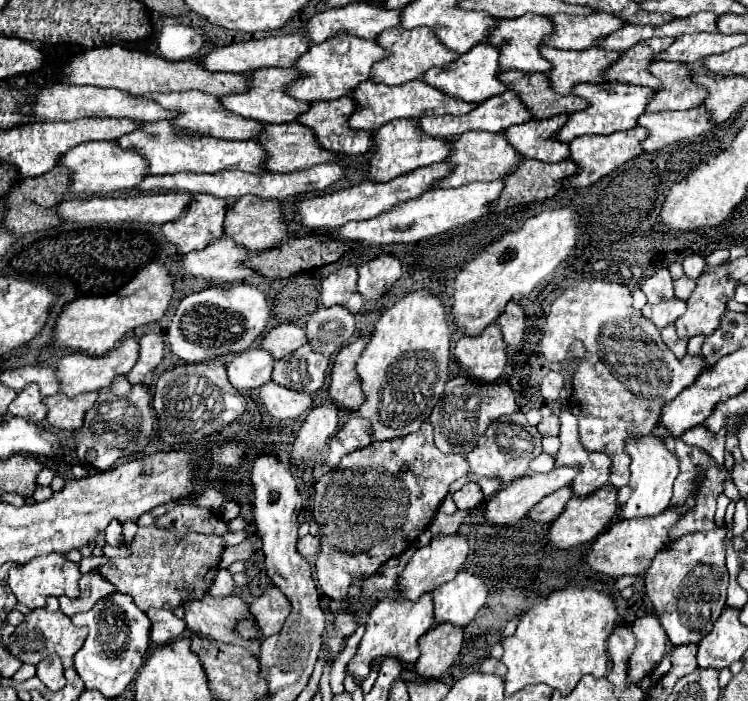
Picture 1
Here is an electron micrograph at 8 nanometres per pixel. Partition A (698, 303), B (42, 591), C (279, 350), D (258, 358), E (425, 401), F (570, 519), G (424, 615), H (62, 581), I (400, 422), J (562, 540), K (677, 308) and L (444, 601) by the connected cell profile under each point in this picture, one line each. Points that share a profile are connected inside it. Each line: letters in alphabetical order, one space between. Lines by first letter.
A
B H
C
D
E I
F J
G
K
L

